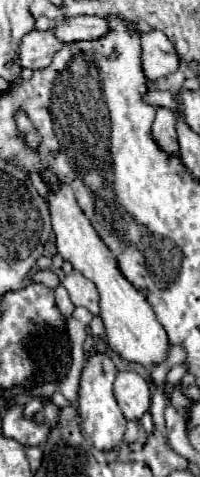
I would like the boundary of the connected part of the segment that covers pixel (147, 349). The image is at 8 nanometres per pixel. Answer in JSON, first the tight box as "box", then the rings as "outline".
{"box":[41,169,169,365],"outline":[[[51,169],[41,171],[41,179],[49,189],[49,211],[51,211],[51,223],[53,233],[57,237],[57,251],[63,259],[67,259],[73,269],[83,273],[87,279],[91,279],[99,291],[101,297],[101,319],[107,333],[107,343],[125,359],[141,365],[159,365],[167,359],[169,353],[169,341],[167,333],[157,321],[153,309],[145,301],[145,297],[121,275],[115,257],[111,255],[109,247],[101,241],[101,237],[95,233],[93,225],[85,217],[85,213],[79,209],[75,195],[69,185],[59,183],[55,173]]]}

